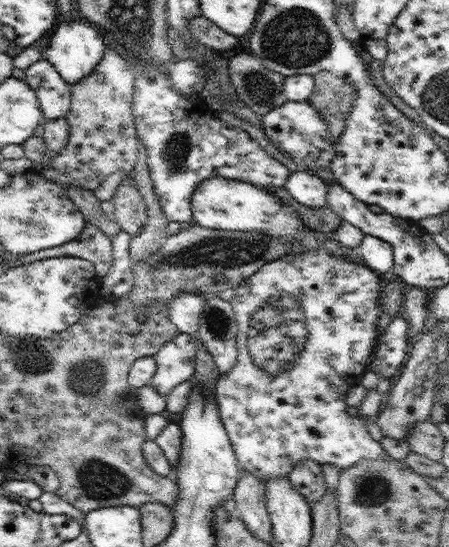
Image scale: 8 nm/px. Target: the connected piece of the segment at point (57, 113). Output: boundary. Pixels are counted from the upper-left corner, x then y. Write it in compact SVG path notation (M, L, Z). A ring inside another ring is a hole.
M40 59L32 63L25 73L26 83L38 96L44 120L66 117L71 106L70 84L52 63Z

